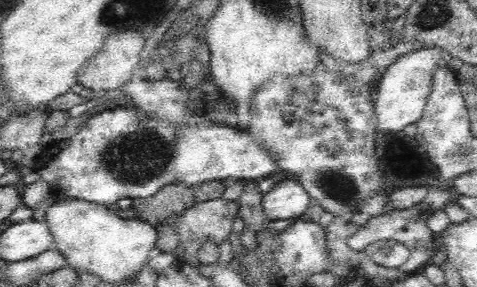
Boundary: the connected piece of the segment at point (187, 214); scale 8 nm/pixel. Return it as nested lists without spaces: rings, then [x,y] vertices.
[[[216,198],[198,201],[175,219],[175,232],[182,244],[182,258],[198,265],[199,248],[211,240],[220,244],[228,239],[232,223],[239,212],[235,201]]]

